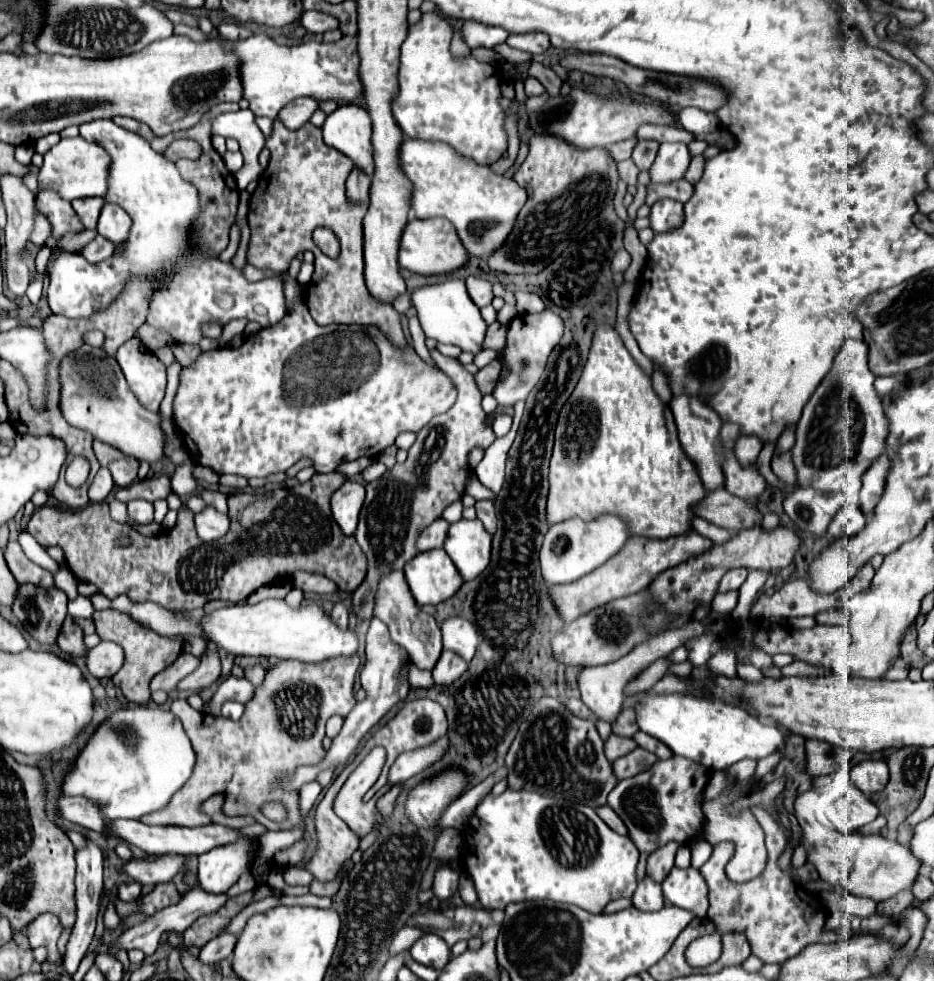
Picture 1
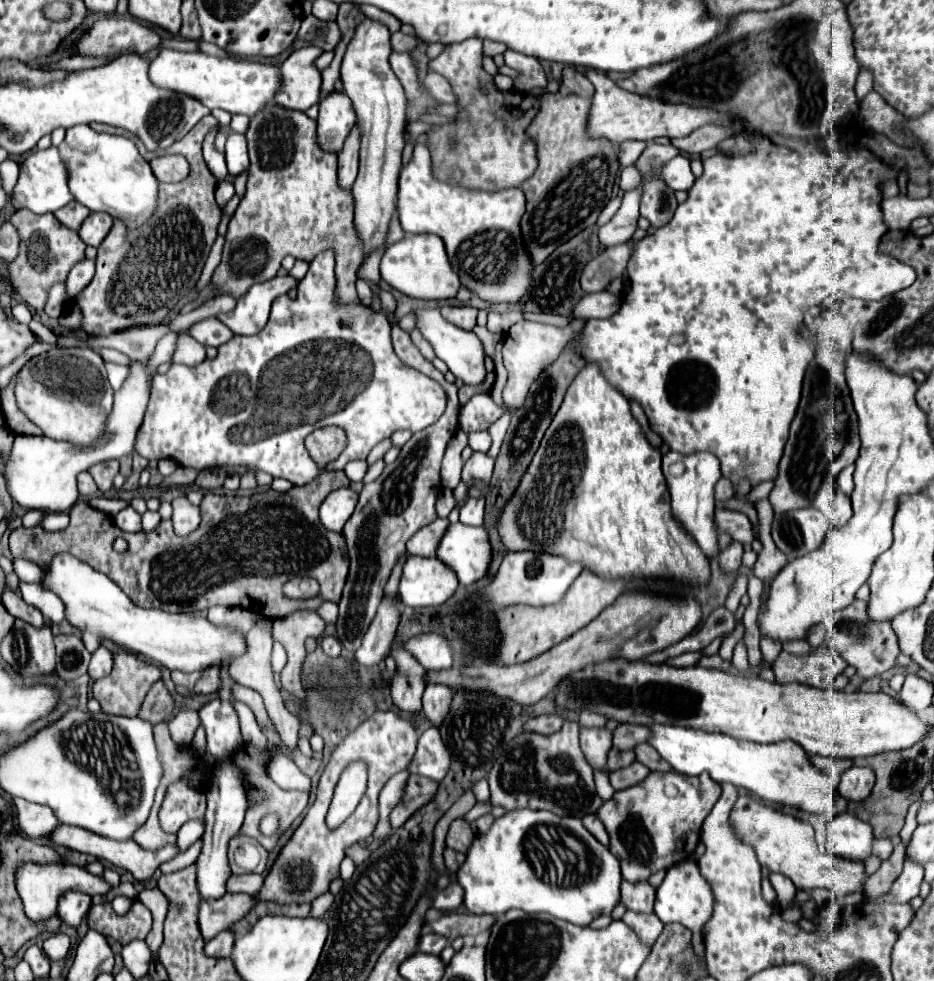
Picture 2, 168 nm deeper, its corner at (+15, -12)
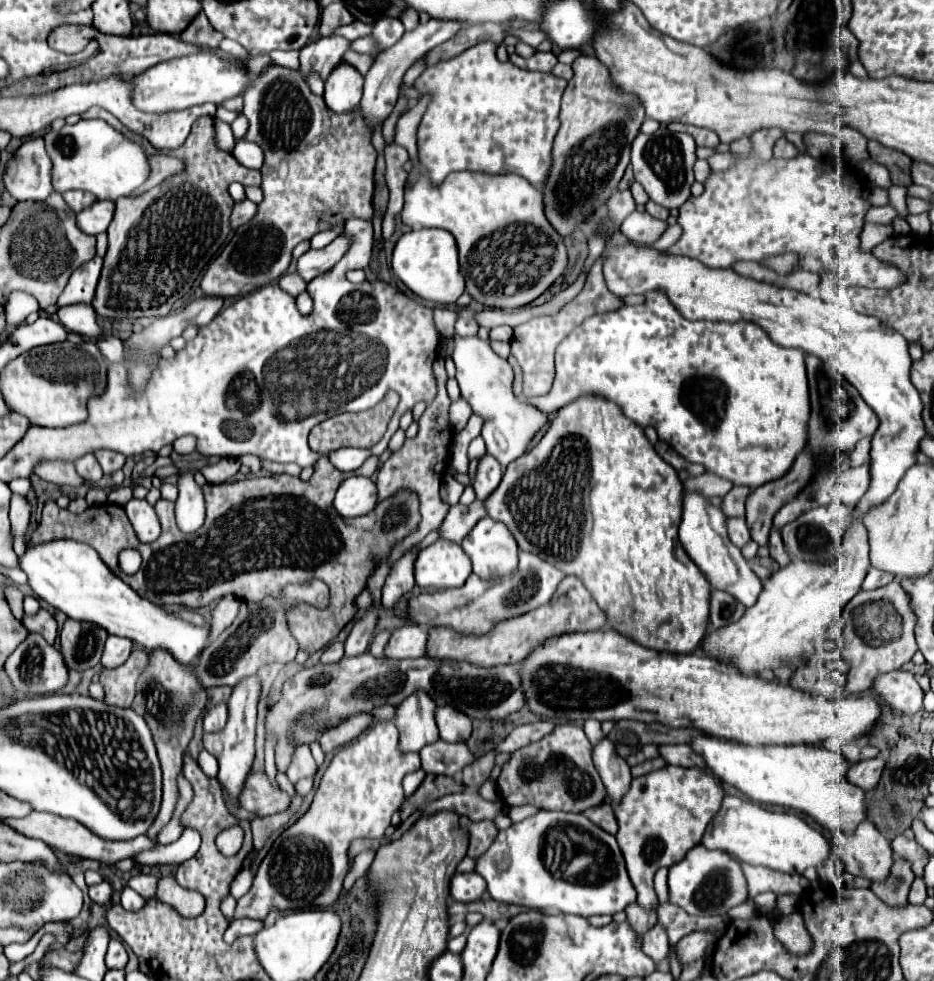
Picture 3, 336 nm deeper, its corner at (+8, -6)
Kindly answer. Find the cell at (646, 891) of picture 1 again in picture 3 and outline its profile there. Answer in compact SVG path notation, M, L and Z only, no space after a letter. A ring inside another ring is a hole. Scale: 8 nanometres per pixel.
M659 924L653 926L651 930L647 930L647 934L641 936L641 946L643 946L643 952L649 958L653 958L655 962L661 962L671 950L671 946L667 942L667 932Z

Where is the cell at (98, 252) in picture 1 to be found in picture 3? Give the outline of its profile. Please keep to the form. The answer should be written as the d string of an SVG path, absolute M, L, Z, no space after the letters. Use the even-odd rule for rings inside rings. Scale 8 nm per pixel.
M95 256L91 262L83 264L83 266L79 266L79 270L75 270L75 274L71 274L69 284L65 286L57 304L59 306L79 304L79 302L89 304L93 300L93 294L95 294L101 266L103 266L103 258L99 258L99 256Z

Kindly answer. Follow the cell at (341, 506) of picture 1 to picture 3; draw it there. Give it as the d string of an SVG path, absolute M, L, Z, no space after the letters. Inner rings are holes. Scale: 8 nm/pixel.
M351 476L339 486L333 508L345 518L355 518L369 514L375 508L375 500L377 500L375 482L363 476Z

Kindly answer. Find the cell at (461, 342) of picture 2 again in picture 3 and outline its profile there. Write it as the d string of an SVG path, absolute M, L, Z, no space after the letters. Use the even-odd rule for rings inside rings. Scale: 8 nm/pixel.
M453 336L453 354L457 366L457 382L461 388L461 396L471 404L473 412L485 418L483 424L483 440L487 444L487 454L495 456L501 468L507 468L513 460L525 454L527 444L537 434L537 430L547 422L547 416L539 412L535 406L517 400L511 392L513 370L507 360L497 356L491 350L489 340L481 340L479 336Z

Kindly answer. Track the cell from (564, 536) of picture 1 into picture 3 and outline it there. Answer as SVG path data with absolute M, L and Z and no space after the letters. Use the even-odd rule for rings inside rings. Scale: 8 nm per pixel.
M519 552L519 566L509 576L501 578L489 578L481 580L479 576L471 574L461 588L449 588L433 594L419 594L417 598L409 600L409 616L417 624L431 624L431 626L451 626L457 632L463 634L483 634L491 630L491 626L499 620L513 618L525 612L531 612L539 608L541 604L547 604L559 582L565 578L565 574L551 566L547 560L531 554L531 552Z

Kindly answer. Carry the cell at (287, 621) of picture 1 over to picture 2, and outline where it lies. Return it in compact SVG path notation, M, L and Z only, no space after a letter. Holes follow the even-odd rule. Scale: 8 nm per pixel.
M68 552L52 556L40 586L54 592L64 602L64 618L82 632L82 640L90 652L108 640L136 654L142 654L154 664L180 672L204 670L214 662L222 662L226 656L236 658L246 654L242 632L214 626L202 616L140 608L106 574L94 570Z

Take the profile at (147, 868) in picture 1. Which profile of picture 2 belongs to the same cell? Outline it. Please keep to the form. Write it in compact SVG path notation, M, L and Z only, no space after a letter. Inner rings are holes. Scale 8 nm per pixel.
M28 862L28 864L22 864L20 868L16 868L14 876L16 876L18 894L24 904L24 912L32 922L40 922L40 920L48 920L50 916L56 916L58 914L58 900L60 900L62 892L78 890L78 892L94 896L94 894L106 894L110 890L110 884L104 878L92 876L84 868L72 866L66 862L48 862L48 864Z

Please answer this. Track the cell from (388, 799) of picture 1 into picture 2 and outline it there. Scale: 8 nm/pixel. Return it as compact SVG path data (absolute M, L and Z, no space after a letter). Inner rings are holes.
M412 774L408 778L408 786L406 786L406 794L404 794L402 802L390 814L392 828L400 828L414 812L418 812L422 806L426 806L434 798L436 790L438 790L436 780Z

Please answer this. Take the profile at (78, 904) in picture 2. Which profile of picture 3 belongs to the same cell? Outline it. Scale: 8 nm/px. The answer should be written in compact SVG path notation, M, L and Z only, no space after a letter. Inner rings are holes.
M101 882L101 884L95 884L95 886L89 886L89 898L97 904L107 904L109 898L111 898L111 884L109 882Z

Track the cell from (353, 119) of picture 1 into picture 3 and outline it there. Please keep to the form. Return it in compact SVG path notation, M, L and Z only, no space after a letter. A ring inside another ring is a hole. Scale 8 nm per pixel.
M349 64L337 66L325 82L325 104L335 114L355 110L363 96L363 76Z

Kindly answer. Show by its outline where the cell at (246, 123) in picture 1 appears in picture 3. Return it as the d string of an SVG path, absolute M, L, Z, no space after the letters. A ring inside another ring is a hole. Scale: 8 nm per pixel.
M237 140L233 156L245 168L261 168L261 164L263 164L261 148L255 142L249 142L249 140Z

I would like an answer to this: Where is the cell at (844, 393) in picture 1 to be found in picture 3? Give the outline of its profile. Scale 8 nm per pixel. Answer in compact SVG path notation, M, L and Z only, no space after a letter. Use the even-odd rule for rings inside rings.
M807 356L807 378L809 378L809 398L811 398L811 418L809 418L809 430L807 430L807 450L811 452L815 460L815 474L811 476L811 482L787 504L781 506L781 510L775 514L773 524L777 530L781 530L787 522L795 520L799 514L815 508L815 506L827 506L831 502L829 490L837 482L839 474L845 466L849 466L849 454L855 448L855 444L863 438L873 436L873 432L879 426L877 416L869 406L865 406L859 392L831 366L821 362L817 356Z

